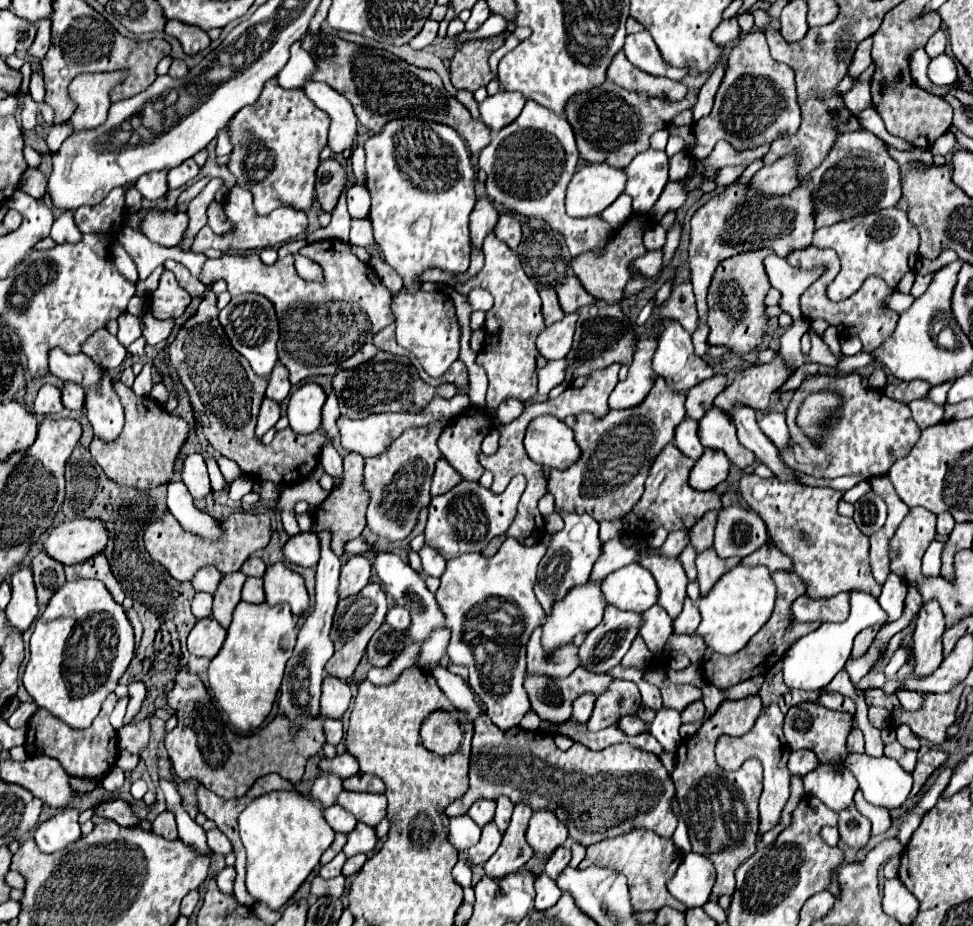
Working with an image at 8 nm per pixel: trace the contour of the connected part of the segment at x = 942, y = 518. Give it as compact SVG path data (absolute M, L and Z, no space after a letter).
M941 512L937 516L937 534L949 536L949 532L953 530L953 526L955 526L955 520L953 520L953 516L949 512Z

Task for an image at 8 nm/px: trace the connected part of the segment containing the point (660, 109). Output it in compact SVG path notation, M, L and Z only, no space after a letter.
M605 80L605 84L601 84L597 88L591 88L589 92L579 92L577 96L573 96L573 100L569 100L569 104L565 104L565 118L575 132L579 156L585 162L605 162L605 164L615 166L615 168L625 168L625 166L629 166L633 156L647 150L649 136L653 132L669 128L671 120L679 112L683 112L687 108L693 108L693 104L697 102L697 94L699 94L699 90L689 90L683 100L671 102L663 96L647 96L647 94L639 94L639 92L629 92L629 90L623 90L621 86L613 84L611 80Z

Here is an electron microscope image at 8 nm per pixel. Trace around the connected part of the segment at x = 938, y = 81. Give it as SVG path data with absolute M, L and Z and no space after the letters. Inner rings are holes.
M941 54L937 58L931 58L927 76L935 86L947 86L947 84L957 82L957 66L951 56Z

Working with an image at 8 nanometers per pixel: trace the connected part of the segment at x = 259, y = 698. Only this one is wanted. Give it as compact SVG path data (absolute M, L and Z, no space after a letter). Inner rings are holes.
M237 604L233 612L233 622L227 630L227 640L221 652L209 664L211 690L215 692L215 698L221 704L221 708L227 712L229 722L237 730L255 730L269 716L295 640L297 630L287 604Z

